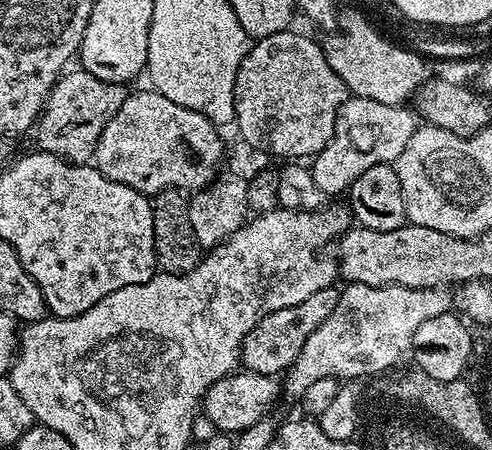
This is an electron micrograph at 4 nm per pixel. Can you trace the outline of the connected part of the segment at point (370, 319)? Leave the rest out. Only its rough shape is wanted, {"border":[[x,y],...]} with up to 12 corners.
{"border":[[353,282],[286,371],[364,380],[449,313],[448,288]]}

